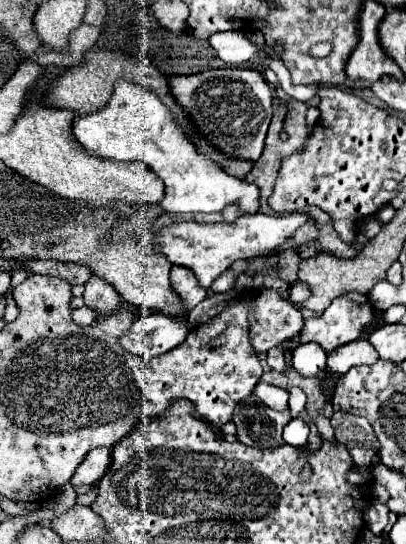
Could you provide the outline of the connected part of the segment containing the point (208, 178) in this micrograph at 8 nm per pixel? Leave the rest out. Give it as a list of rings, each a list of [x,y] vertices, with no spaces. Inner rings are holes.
[[[119,78],[107,106],[91,114],[77,114],[71,130],[91,156],[119,162],[141,160],[147,164],[165,184],[165,196],[159,202],[165,212],[221,212],[227,206],[235,206],[239,214],[259,212],[259,186],[245,178],[231,176],[209,156],[201,154],[167,104],[147,88],[137,86],[137,82]]]

